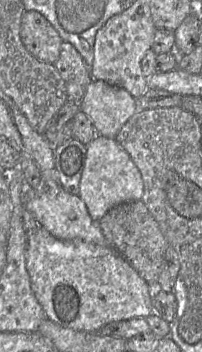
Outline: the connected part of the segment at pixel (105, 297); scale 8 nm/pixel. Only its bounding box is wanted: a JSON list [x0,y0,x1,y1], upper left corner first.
[26,227,154,333]

